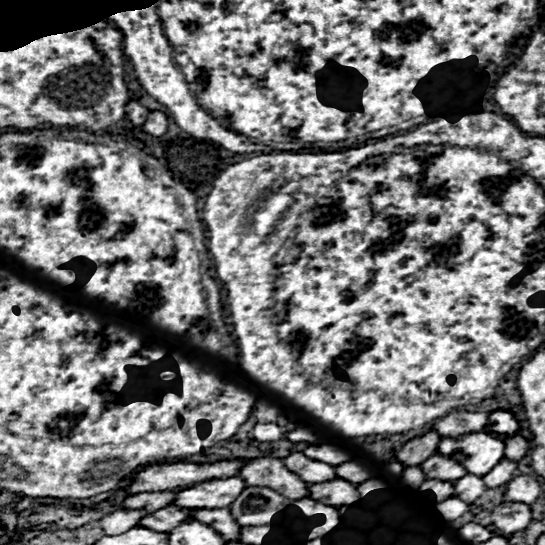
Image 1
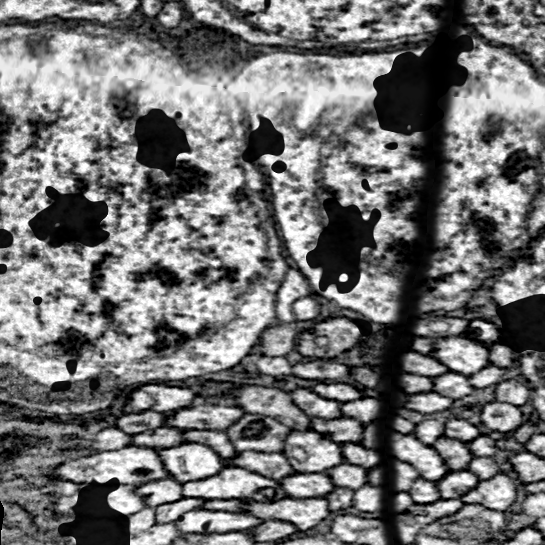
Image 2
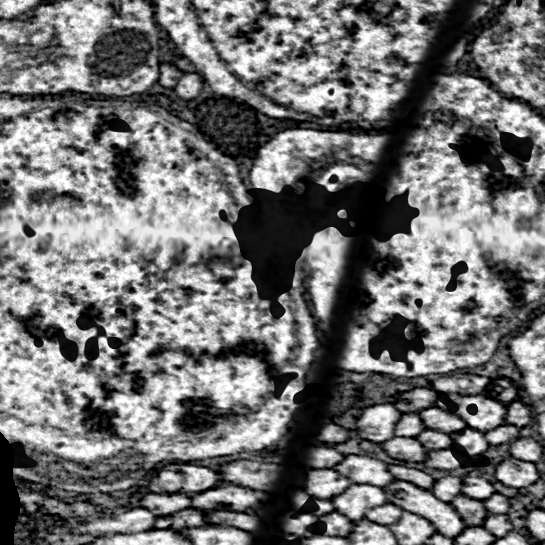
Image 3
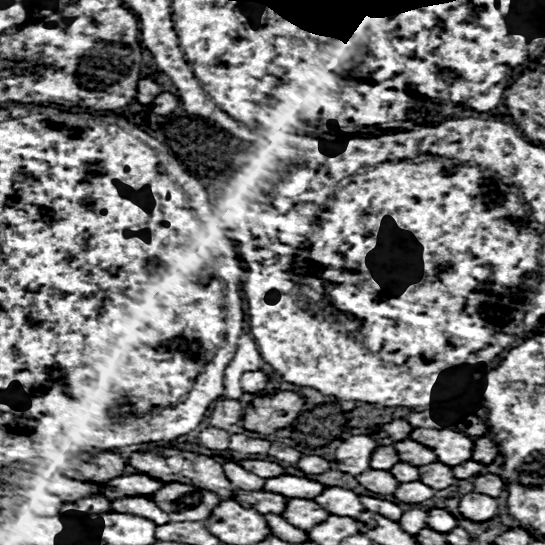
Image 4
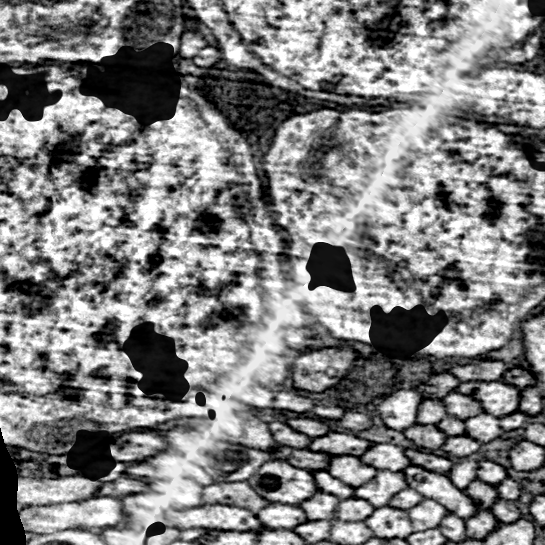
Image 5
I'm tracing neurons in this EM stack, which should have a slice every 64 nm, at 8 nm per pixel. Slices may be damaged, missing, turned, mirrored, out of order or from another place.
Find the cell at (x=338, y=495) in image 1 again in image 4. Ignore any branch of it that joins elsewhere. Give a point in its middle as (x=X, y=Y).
(x=265, y=502)

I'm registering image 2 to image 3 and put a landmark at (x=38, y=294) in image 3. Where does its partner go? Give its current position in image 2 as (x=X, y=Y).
(x=14, y=219)

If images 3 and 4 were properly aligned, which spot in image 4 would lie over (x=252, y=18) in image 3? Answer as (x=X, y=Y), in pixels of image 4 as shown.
(x=232, y=41)

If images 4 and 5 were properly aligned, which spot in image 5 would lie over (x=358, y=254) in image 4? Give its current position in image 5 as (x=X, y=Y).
(x=400, y=209)

